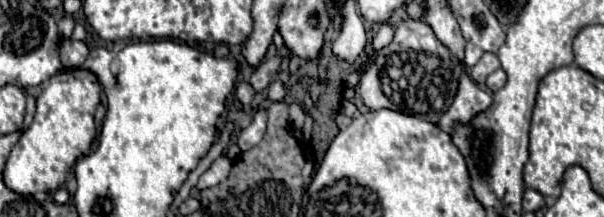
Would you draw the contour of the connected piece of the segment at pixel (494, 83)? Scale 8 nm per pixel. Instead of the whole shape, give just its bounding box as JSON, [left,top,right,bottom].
[486,68,506,92]

